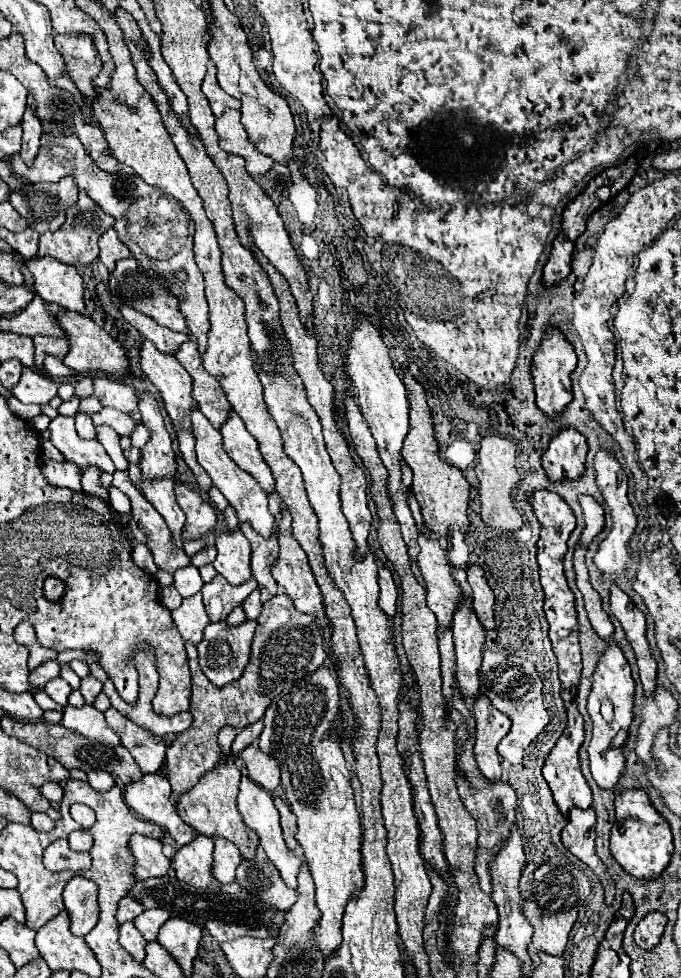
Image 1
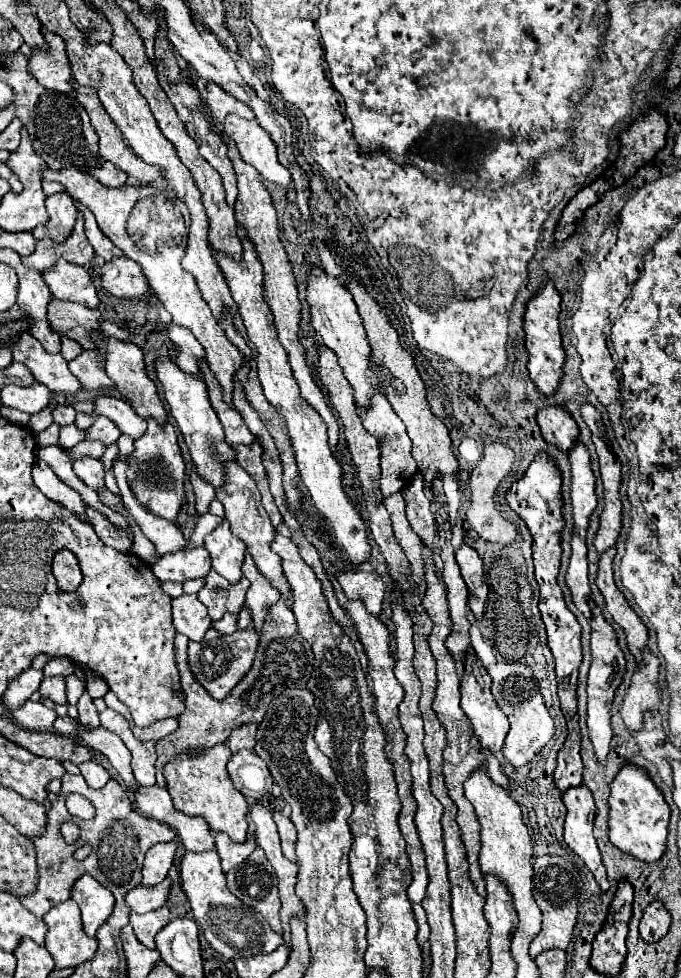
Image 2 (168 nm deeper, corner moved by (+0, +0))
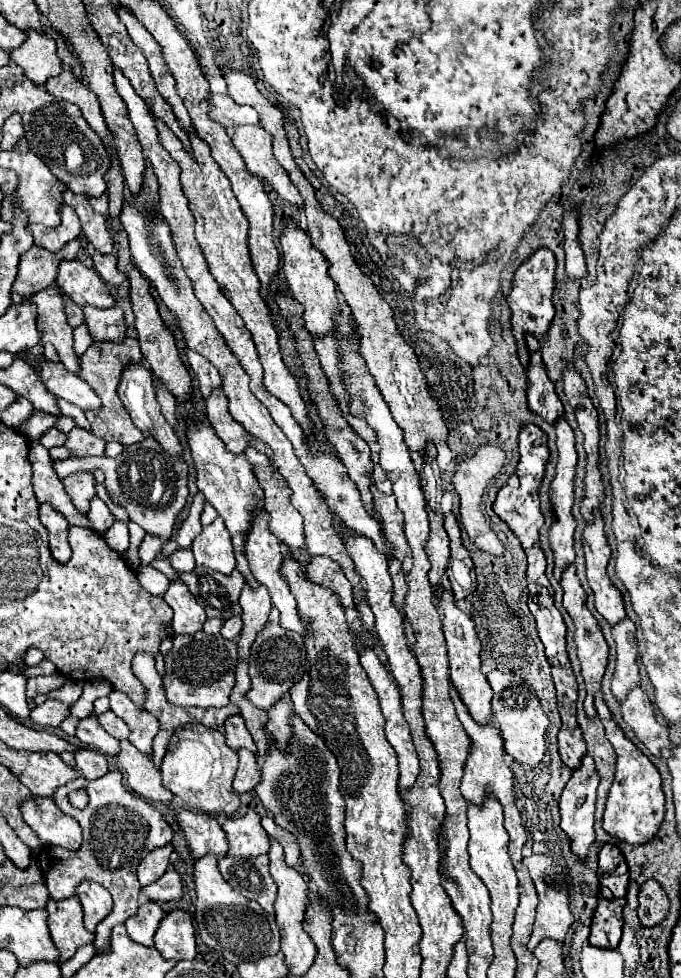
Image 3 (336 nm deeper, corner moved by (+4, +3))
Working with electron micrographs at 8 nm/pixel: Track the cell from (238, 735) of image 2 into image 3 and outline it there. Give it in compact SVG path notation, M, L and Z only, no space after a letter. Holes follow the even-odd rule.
M232 715L226 723L224 723L224 735L226 735L226 743L230 749L238 751L238 749L248 749L252 753L256 753L256 745L252 741L252 735L248 733L244 719L240 715Z

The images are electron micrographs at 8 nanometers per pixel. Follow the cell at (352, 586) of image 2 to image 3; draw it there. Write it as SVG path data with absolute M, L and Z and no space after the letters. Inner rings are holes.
M312 557L312 561L306 567L306 575L314 583L320 583L322 587L328 587L332 593L336 593L342 607L356 607L350 581L340 571L338 563L334 563L332 559L328 559L328 557Z

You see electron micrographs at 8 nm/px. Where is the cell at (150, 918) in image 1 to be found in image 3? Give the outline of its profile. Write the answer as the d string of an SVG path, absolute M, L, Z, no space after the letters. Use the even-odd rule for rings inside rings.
M146 901L146 903L140 903L138 913L132 915L124 925L126 925L132 941L152 947L154 945L154 933L158 929L162 917L164 917L162 907L152 903L152 901Z

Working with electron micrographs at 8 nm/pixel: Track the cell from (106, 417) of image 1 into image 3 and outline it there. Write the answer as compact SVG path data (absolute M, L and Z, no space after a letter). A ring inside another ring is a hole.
M74 427L68 433L68 441L64 445L68 449L72 449L78 457L88 457L88 455L104 457L104 451L106 451L106 441L104 439L100 439L92 431L86 431L86 429L80 429L80 427Z

